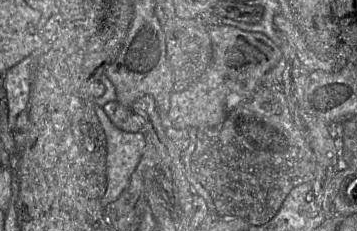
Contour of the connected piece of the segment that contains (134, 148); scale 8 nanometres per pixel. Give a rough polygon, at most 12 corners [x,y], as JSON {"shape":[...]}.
{"shape":[[95,113],[107,144],[105,207],[128,187],[144,154],[143,132],[117,128]]}

